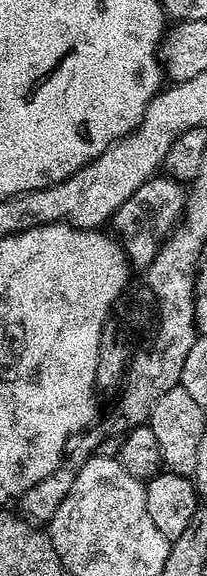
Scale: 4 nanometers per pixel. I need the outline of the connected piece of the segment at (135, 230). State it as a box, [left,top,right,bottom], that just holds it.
[112,176,186,268]

